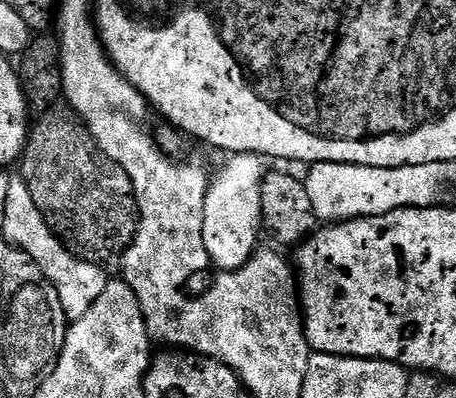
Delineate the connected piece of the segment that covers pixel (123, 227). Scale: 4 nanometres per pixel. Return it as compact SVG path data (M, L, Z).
M51 108L37 115L38 123L28 130L26 147L20 159L20 177L28 188L36 208L46 217L50 231L61 240L63 246L81 258L83 262L107 264L121 259L138 231L138 206L134 202L132 180L120 164L116 164L96 144L86 131L77 114L69 108Z

